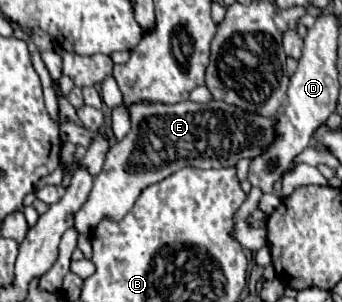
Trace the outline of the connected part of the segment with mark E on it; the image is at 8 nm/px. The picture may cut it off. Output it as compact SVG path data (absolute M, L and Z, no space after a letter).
M112 75L102 83L102 101L108 107L124 107L130 115L132 127L122 141L110 147L102 173L96 175L86 205L76 213L74 229L84 235L90 235L92 229L96 229L100 221L104 221L104 217L118 223L124 213L132 209L134 201L148 185L154 185L184 167L216 169L224 165L236 165L242 157L252 159L256 157L256 153L264 153L264 145L272 141L274 119L244 113L234 105L224 105L224 101L208 101L204 105L192 101L180 101L176 105L126 105L122 91L118 89L116 79Z

